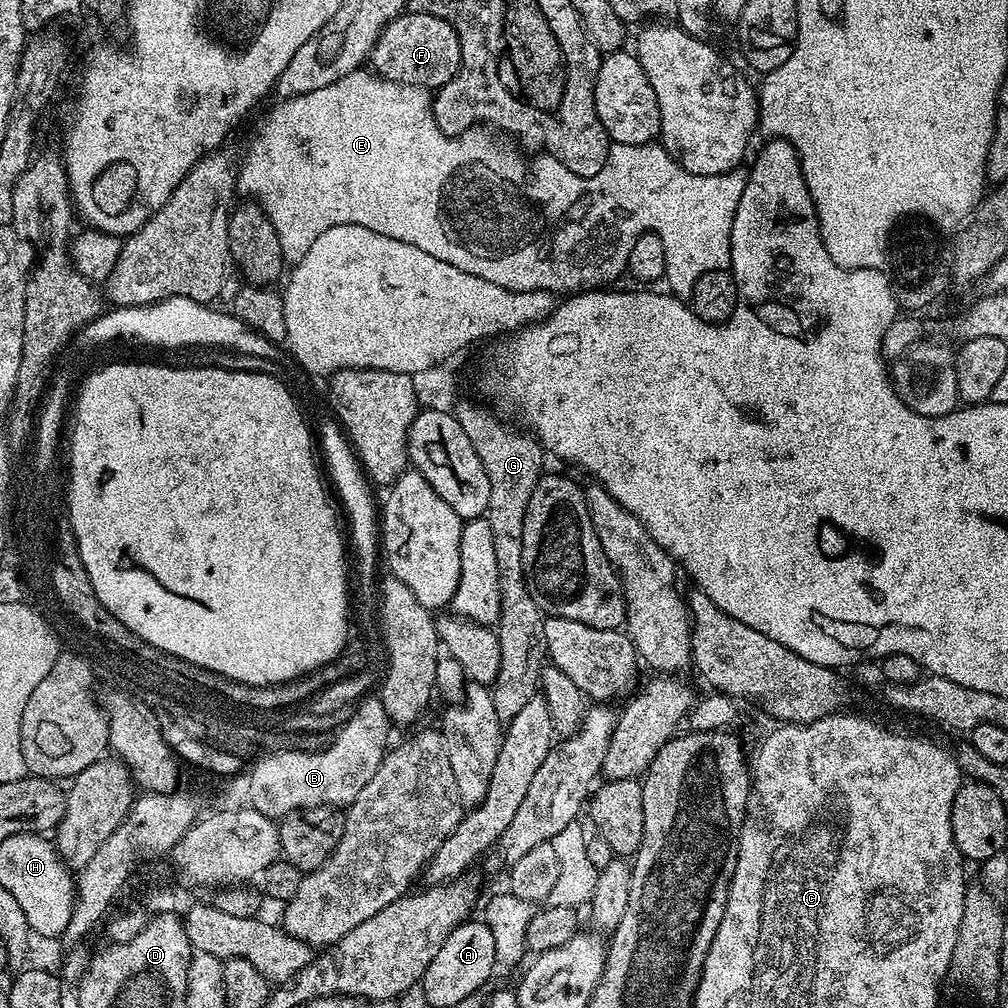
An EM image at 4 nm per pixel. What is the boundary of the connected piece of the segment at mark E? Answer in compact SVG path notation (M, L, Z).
M361 70L350 73L346 78L330 86L322 86L322 90L310 90L310 94L283 99L261 126L260 136L253 138L244 161L242 159L239 161L236 186L241 197L254 198L255 203L267 213L278 234L278 242L282 242L285 261L292 266L304 257L306 250L310 250L310 242L314 242L314 238L318 238L322 230L330 230L332 226L343 224L366 226L366 230L386 234L386 238L398 238L402 242L410 242L418 246L418 250L426 250L426 254L434 254L434 258L442 258L442 262L450 262L450 266L458 266L458 270L466 270L466 274L474 274L474 278L486 278L486 282L494 282L494 286L519 292L546 290L553 294L572 294L589 286L607 285L604 284L607 280L625 275L630 258L630 246L634 246L634 242L643 232L656 232L658 238L662 238L662 246L666 250L664 280L667 291L677 298L691 297L694 282L698 282L702 274L710 270L725 270L731 265L734 214L738 210L738 198L742 198L742 190L748 181L743 171L724 172L721 176L703 176L687 172L659 143L653 142L612 144L608 150L606 166L602 166L598 174L579 176L564 167L562 162L547 154L539 154L540 156L534 157L528 164L526 157L516 153L515 143L507 139L499 140L499 138L504 139L484 126L467 128L459 137L448 136L434 118L429 89L419 88L413 84L399 84L384 79L375 71Z

